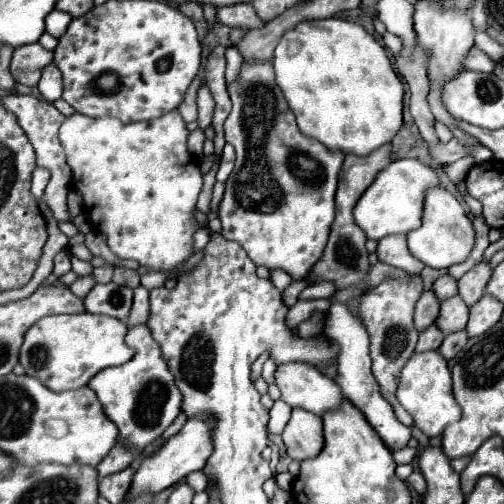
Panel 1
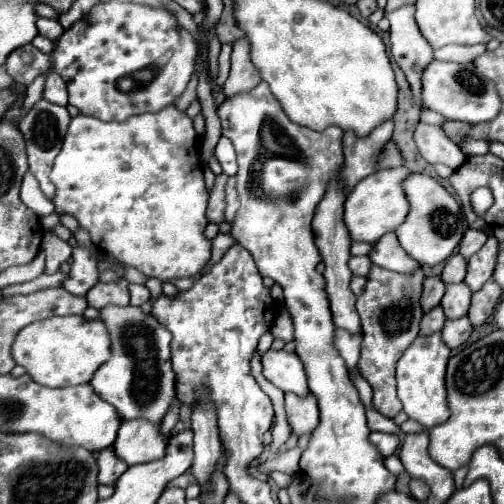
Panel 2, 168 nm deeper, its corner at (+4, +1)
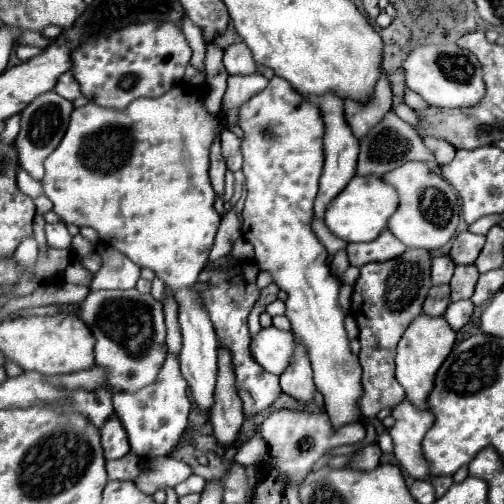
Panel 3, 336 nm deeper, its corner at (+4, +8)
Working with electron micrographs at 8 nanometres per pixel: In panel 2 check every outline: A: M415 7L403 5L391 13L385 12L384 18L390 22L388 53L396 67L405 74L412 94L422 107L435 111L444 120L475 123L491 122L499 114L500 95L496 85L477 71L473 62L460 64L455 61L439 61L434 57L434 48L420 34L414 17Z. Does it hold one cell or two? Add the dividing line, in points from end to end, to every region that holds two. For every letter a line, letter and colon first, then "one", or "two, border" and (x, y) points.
A: two, border (435, 58), (421, 72), (420, 100)

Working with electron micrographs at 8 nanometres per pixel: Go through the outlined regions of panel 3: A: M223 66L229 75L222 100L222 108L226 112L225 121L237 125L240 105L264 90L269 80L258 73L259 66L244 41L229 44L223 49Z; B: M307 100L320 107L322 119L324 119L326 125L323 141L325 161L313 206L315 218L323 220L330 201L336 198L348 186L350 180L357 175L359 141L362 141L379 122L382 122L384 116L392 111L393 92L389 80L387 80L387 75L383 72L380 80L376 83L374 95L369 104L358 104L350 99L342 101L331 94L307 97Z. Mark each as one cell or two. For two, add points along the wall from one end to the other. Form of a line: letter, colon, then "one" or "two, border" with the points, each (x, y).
A: two, border (257, 72), (243, 74), (229, 75)
B: two, border (344, 101), (344, 119), (351, 133), (358, 141)

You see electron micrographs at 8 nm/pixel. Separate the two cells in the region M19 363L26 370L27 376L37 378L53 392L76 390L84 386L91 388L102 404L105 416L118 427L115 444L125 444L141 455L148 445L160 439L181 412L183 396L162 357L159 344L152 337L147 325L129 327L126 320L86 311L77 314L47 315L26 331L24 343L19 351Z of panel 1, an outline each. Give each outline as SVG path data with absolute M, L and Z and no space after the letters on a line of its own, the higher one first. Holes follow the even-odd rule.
M86 311L47 315L26 331L19 363L27 376L37 378L53 392L83 388L104 368L122 365L135 356L135 349L125 342L128 329L126 320Z
M147 325L129 327L125 342L135 349L135 356L122 365L104 368L87 386L96 394L105 416L118 427L115 444L125 444L142 455L145 448L159 440L175 421L181 412L183 396Z

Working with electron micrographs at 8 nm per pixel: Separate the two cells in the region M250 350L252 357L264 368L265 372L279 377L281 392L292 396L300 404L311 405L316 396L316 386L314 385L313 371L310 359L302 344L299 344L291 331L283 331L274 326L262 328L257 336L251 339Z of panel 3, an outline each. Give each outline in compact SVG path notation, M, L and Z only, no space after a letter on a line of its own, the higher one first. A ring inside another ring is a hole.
M274 326L262 328L257 336L251 339L252 357L269 372L277 377L292 364L296 349L296 339L291 331L283 331Z
M297 340L295 343L292 364L279 376L279 384L281 392L308 406L314 402L317 388L314 385L313 371L305 348Z

